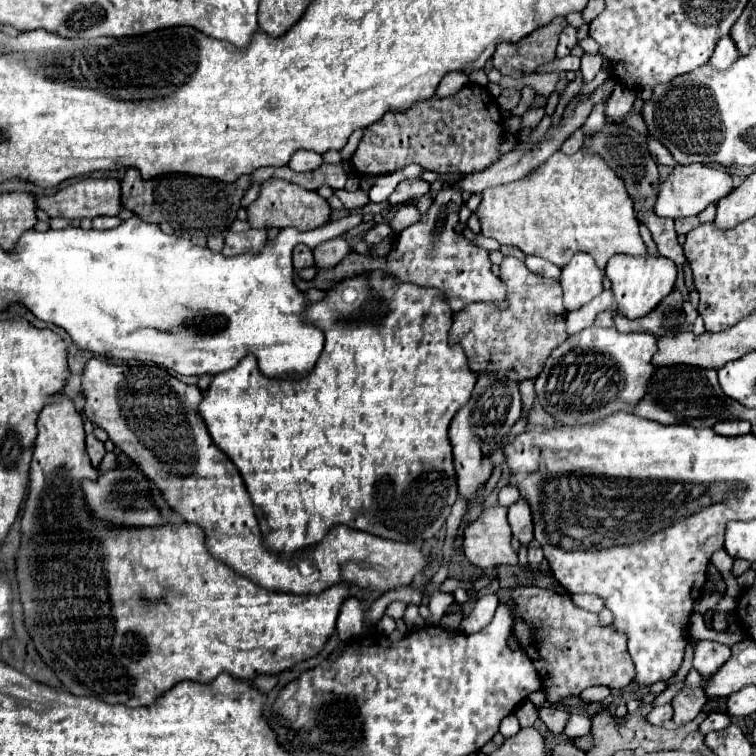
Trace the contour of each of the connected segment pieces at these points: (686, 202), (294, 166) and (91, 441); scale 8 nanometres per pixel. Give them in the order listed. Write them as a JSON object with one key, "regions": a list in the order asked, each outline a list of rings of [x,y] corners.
{"regions":[[[[703,164],[677,166],[677,168],[673,168],[669,182],[663,182],[659,188],[655,212],[657,212],[657,216],[669,216],[675,220],[695,216],[701,210],[705,210],[709,204],[719,202],[721,198],[729,196],[731,192],[733,192],[733,176],[721,168],[711,168],[711,166],[703,166]]],[[[299,150],[295,152],[295,156],[289,162],[289,168],[295,172],[313,172],[323,164],[323,158],[315,152],[307,152],[307,150]]],[[[93,434],[87,436],[87,454],[89,454],[89,458],[91,458],[91,462],[93,462],[95,468],[101,464],[101,460],[103,460],[103,456],[105,456],[105,446],[103,446],[103,442],[99,442]]]]}

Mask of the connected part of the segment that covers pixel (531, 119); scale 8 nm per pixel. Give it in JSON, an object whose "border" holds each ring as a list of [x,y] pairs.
{"border":[[[543,108],[527,110],[527,112],[521,116],[521,126],[523,126],[523,128],[535,128],[535,126],[541,122],[543,116],[545,116],[545,110],[543,110]]]}

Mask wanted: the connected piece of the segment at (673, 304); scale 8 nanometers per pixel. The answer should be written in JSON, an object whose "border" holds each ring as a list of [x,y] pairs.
{"border":[[[671,292],[653,312],[637,320],[627,320],[615,314],[615,326],[621,332],[651,332],[655,336],[675,336],[685,328],[683,296],[681,292]]]}

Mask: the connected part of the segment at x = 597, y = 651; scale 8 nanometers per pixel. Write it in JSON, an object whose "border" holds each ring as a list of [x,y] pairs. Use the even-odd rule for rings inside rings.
{"border":[[[517,586],[511,590],[511,598],[507,606],[513,612],[513,620],[515,620],[513,626],[521,630],[523,624],[531,632],[531,644],[529,648],[525,648],[525,652],[541,676],[541,684],[543,684],[541,690],[547,702],[555,704],[569,696],[579,696],[589,686],[603,684],[607,688],[625,688],[635,680],[635,666],[627,652],[627,636],[619,634],[613,626],[601,626],[597,614],[575,606],[569,596],[543,590],[537,586]]]}

